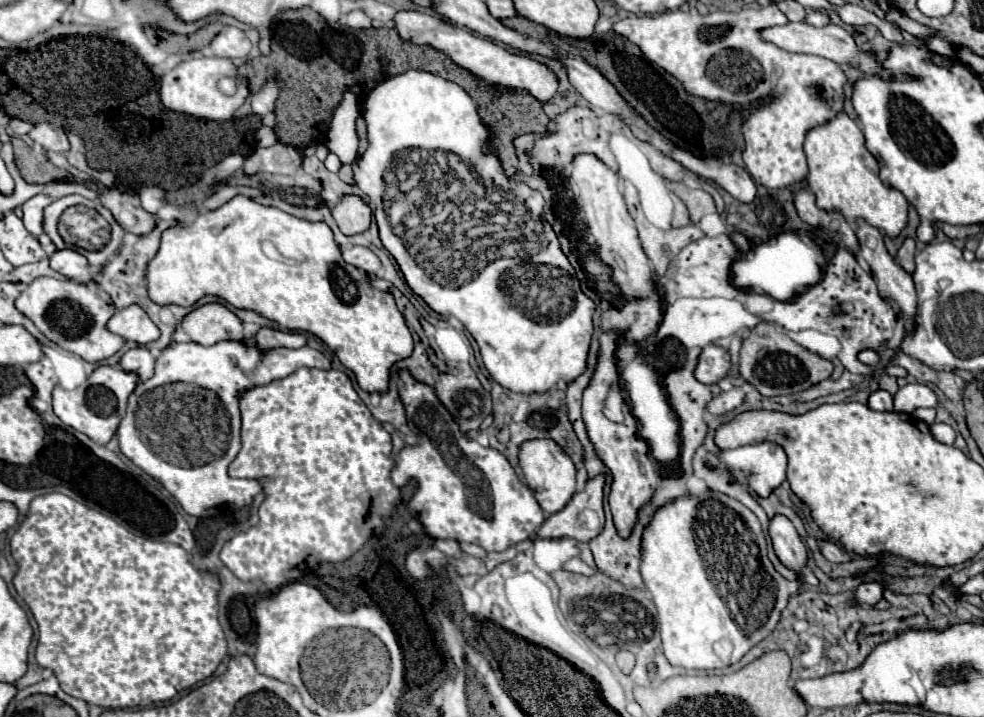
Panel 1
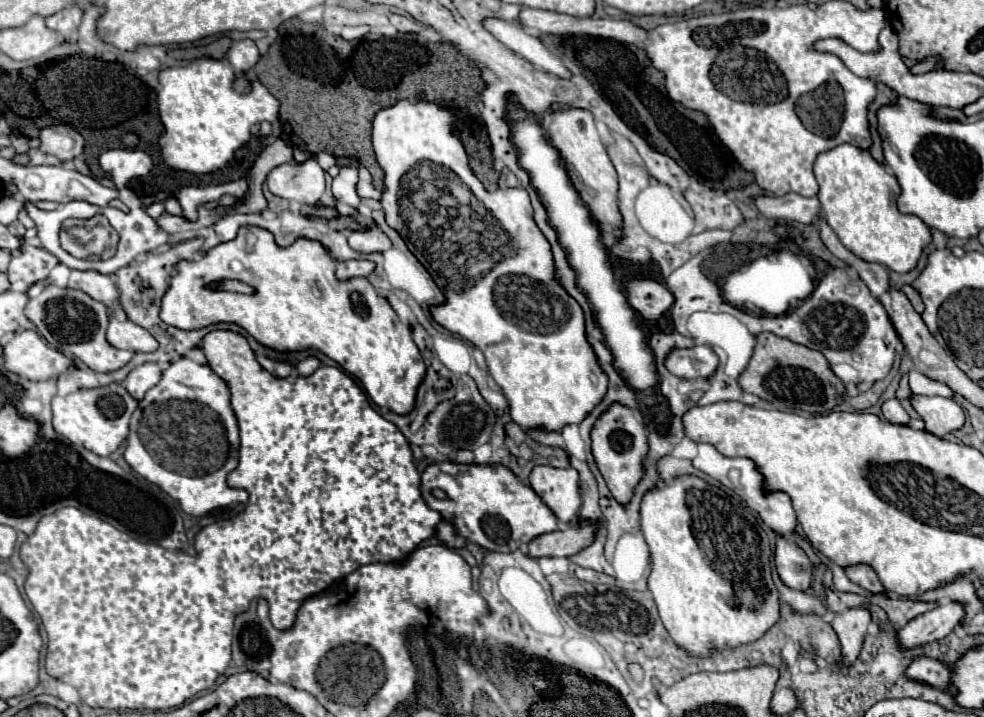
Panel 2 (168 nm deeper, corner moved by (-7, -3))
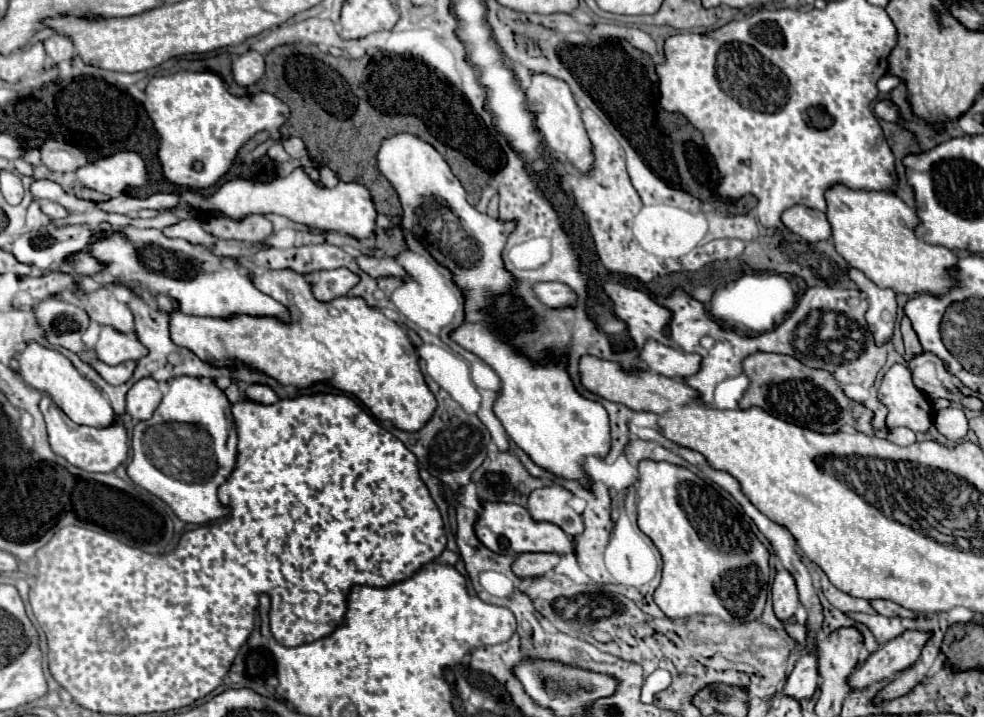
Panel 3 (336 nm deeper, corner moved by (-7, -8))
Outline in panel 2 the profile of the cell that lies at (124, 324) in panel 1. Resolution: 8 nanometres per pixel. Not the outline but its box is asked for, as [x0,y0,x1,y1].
[108,320,158,352]

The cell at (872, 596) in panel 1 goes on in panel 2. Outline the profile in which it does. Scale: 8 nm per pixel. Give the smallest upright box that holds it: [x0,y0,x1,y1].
[832,608,872,664]

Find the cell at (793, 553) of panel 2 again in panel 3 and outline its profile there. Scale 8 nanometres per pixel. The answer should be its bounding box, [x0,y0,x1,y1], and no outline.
[772,569,800,621]

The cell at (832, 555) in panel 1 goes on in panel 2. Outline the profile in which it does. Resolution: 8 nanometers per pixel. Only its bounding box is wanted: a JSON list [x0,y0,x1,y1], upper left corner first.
[844,564,884,594]

